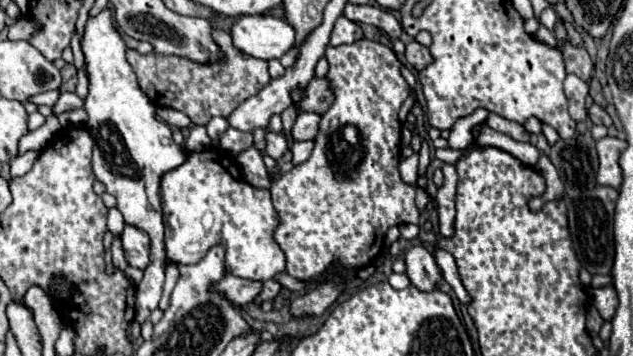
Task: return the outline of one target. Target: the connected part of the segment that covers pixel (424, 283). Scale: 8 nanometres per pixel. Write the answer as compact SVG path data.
M411 247L405 253L407 263L407 277L411 285L415 285L421 291L435 291L439 279L443 277L439 265L435 263L435 257L425 247Z

